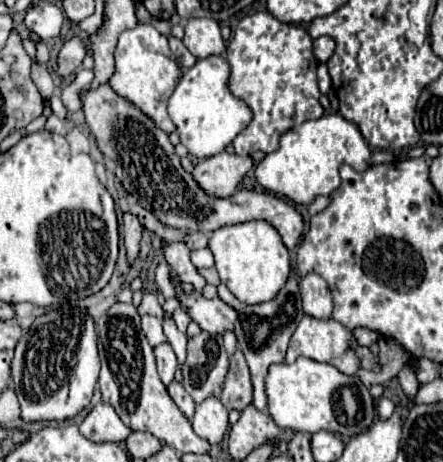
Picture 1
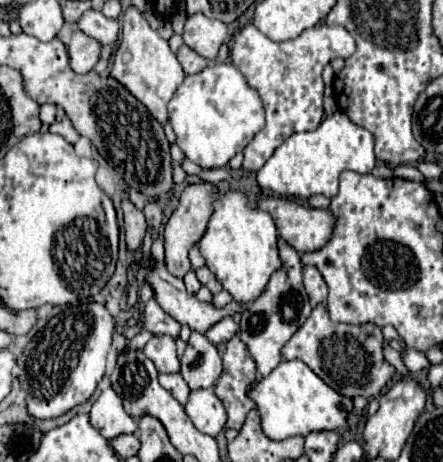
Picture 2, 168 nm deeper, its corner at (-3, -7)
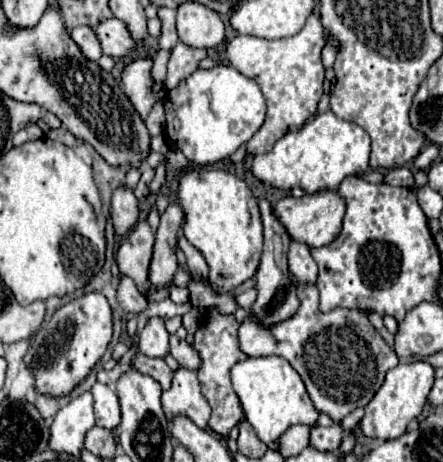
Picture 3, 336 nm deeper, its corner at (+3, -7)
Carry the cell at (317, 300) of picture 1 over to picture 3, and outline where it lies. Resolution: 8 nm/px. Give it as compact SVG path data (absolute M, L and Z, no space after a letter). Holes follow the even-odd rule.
M292 240L290 252L288 252L288 264L290 264L290 272L298 284L302 284L302 286L316 284L318 268L316 268L316 262L310 256L310 248L306 244Z

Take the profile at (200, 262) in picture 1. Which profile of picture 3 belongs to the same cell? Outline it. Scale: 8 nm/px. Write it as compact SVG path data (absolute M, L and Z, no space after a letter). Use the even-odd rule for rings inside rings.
M180 234L178 246L180 246L180 250L184 252L184 256L186 256L186 260L188 260L188 268L190 268L190 272L192 272L192 276L194 276L196 280L208 280L208 266L206 266L204 256L202 256L192 244L188 244L188 240L186 240L182 234Z

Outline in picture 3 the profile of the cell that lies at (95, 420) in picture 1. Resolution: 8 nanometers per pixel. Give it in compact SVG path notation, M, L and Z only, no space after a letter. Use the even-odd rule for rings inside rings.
M96 382L92 386L92 396L94 396L94 416L96 416L96 426L102 428L118 428L122 414L120 414L120 404L118 396L114 390L110 390L106 384Z

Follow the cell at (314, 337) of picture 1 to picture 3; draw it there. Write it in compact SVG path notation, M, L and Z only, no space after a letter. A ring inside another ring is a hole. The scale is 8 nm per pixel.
M298 286L298 298L300 298L300 310L290 320L284 320L280 324L266 328L248 316L240 324L240 330L238 330L240 348L248 356L282 356L282 358L286 358L296 368L296 372L302 376L316 410L322 414L328 414L334 422L340 422L354 408L366 406L374 398L374 394L378 392L378 388L384 382L386 372L398 364L398 358L396 358L394 350L382 340L382 336L374 330L374 326L362 312L332 310L328 314L322 314L318 310L318 290L314 286Z

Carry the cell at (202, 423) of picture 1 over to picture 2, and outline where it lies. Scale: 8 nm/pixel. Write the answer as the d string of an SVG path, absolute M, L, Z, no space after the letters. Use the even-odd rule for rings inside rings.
M210 388L190 390L190 396L184 408L188 418L194 422L194 426L204 434L216 436L226 424L226 410L222 408L222 402L214 396Z

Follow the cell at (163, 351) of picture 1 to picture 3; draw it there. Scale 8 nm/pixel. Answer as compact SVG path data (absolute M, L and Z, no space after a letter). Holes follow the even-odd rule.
M154 316L148 320L146 328L140 332L140 342L138 342L138 350L144 356L152 356L152 358L164 358L170 350L168 344L168 332L164 328L164 320Z

